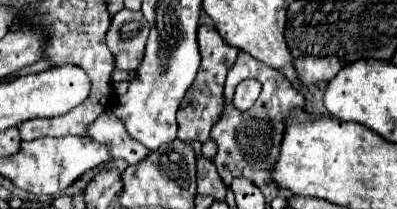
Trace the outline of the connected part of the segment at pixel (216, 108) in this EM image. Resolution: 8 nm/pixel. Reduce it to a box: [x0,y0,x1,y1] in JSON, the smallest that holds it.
[178,26,240,142]

